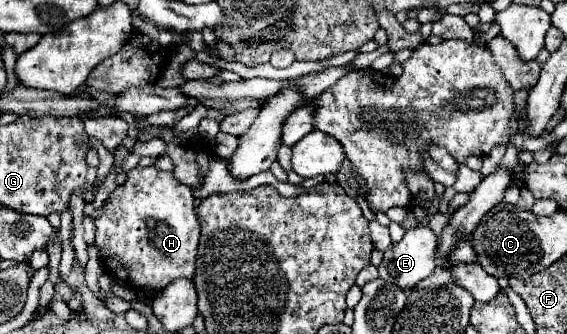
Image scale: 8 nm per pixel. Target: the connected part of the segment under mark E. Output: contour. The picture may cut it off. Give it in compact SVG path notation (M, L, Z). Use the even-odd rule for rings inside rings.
M428 225L408 229L402 241L392 243L384 251L384 259L378 267L380 279L402 289L412 289L418 281L426 279L434 271L436 245L438 239Z

